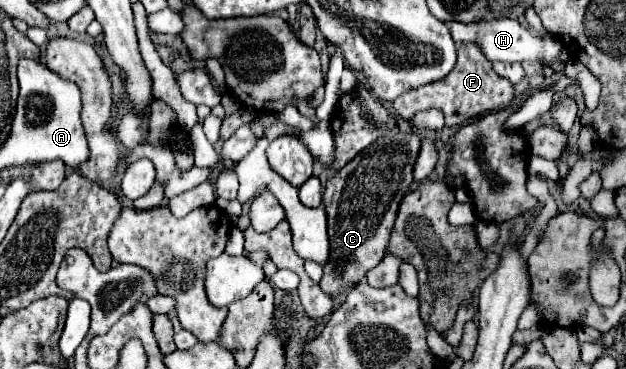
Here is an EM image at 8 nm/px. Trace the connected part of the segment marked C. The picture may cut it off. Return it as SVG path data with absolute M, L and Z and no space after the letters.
M394 131L390 135L378 137L350 163L330 175L324 187L330 257L318 283L324 293L338 297L348 285L364 281L366 273L374 269L386 255L398 205L414 181L412 167L416 163L418 149L420 139L414 133Z

